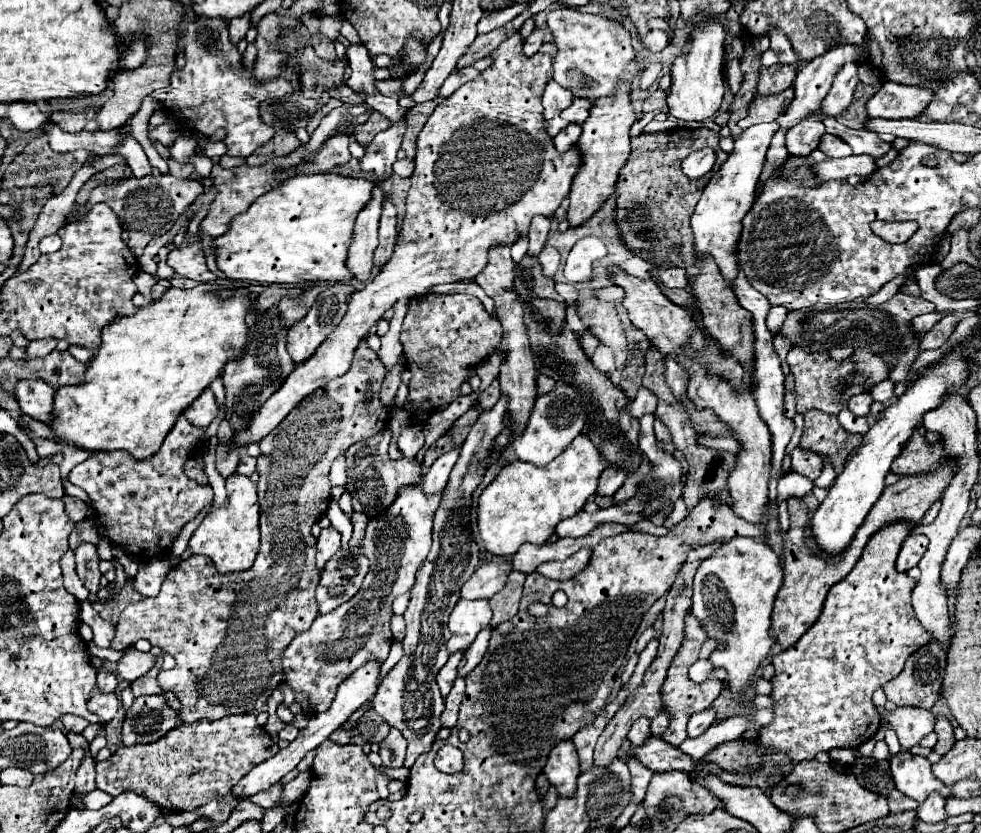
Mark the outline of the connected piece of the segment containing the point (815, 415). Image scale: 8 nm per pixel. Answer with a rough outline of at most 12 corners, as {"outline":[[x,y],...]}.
{"outline":[[805,413],[799,447],[833,461],[841,473],[863,435],[835,415]]}

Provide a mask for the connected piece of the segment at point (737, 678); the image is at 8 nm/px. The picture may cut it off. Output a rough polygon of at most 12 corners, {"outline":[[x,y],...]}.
{"outline":[[733,537],[697,569],[707,661],[745,697],[773,645],[779,555]]}

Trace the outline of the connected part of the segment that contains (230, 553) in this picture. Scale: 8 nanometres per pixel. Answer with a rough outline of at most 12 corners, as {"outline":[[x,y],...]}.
{"outline":[[227,477],[227,501],[189,549],[219,573],[245,571],[259,551],[257,485]]}

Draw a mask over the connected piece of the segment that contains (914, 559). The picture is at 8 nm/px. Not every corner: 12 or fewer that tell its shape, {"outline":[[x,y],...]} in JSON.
{"outline":[[911,533],[901,545],[897,569],[915,567],[927,549],[925,535]]}

